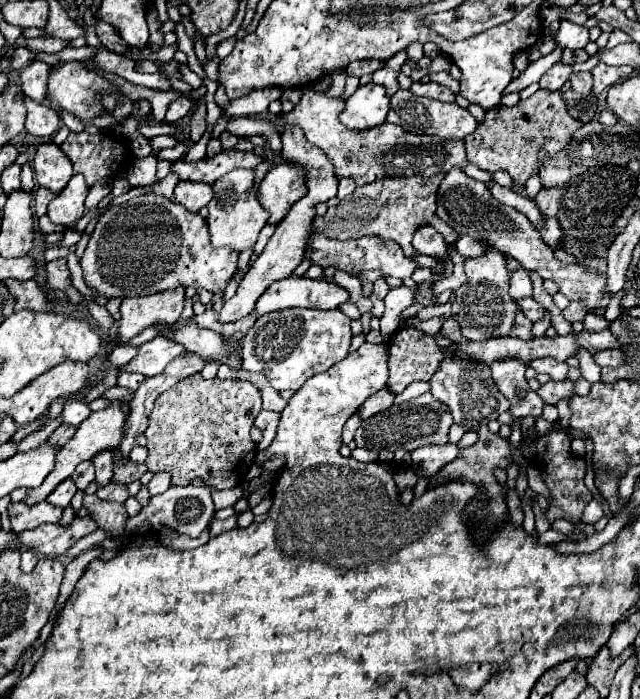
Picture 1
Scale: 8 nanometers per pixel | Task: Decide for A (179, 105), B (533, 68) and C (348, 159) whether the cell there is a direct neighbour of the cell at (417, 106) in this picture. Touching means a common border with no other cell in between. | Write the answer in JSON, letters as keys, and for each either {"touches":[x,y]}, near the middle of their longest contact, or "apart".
{"A":"apart","B":"apart","C":{"touches":[421,134]}}

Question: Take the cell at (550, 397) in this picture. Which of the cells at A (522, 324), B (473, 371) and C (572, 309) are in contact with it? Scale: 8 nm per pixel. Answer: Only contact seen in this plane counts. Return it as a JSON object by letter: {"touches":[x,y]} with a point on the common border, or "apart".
{"A":"apart","B":"apart","C":"apart"}

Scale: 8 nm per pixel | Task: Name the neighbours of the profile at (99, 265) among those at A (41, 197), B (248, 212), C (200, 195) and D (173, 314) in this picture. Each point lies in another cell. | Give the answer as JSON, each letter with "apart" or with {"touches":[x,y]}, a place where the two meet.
{"A":"apart","B":{"touches":[215,246]},"C":{"touches":[184,206]},"D":{"touches":[154,293]}}

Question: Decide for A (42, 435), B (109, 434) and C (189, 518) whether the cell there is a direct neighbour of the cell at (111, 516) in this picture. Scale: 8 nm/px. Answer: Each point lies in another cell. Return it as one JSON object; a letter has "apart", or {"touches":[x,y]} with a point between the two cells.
{"A":"apart","B":"apart","C":{"touches":[125,526]}}

